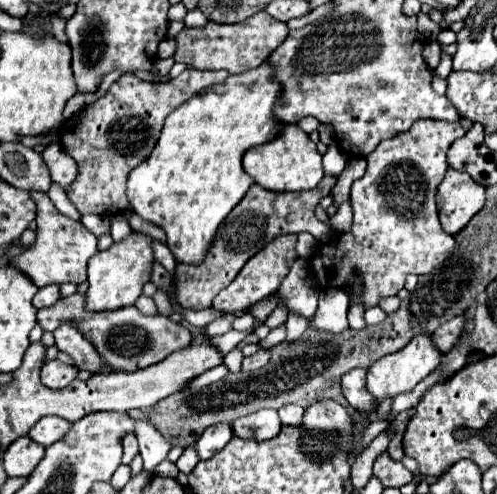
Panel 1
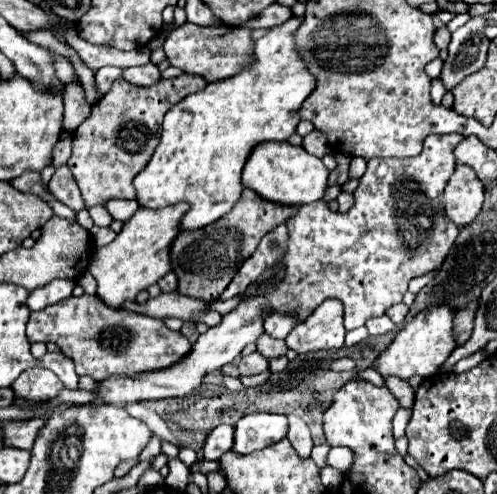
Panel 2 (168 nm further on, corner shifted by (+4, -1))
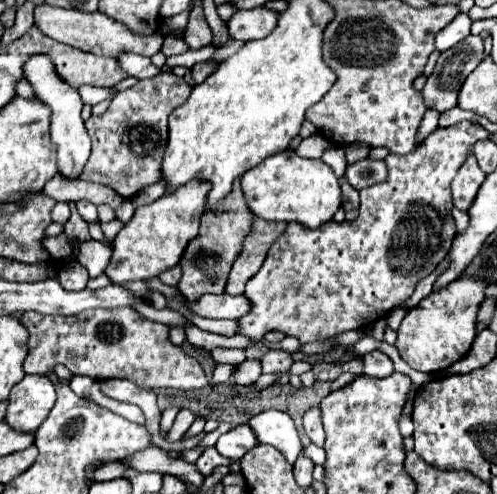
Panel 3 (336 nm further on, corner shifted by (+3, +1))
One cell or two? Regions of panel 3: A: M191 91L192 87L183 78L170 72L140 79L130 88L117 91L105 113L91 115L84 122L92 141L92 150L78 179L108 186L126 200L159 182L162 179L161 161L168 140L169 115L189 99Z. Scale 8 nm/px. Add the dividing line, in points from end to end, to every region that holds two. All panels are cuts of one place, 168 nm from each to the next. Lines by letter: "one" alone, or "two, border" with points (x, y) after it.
A: one

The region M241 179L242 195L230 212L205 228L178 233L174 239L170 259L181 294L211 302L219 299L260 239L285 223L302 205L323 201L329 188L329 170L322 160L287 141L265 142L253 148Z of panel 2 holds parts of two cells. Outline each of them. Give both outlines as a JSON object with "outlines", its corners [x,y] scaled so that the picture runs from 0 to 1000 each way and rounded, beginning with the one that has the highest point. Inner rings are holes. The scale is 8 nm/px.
{"outlines":[[[[533,287],[509,300],[485,348],[489,381],[513,389],[521,403],[565,419],[608,419],[608,415],[650,407],[662,381],[662,344],[648,324],[620,312],[612,298],[571,287]]],[[[489,381],[475,415],[447,441],[412,462],[358,472],[350,484],[342,524],[348,551],[358,561],[356,589],[410,609],[441,605],[483,536],[507,518],[523,484],[561,453],[573,451],[598,425],[602,419],[553,417],[551,411],[521,403],[505,383]]]]}

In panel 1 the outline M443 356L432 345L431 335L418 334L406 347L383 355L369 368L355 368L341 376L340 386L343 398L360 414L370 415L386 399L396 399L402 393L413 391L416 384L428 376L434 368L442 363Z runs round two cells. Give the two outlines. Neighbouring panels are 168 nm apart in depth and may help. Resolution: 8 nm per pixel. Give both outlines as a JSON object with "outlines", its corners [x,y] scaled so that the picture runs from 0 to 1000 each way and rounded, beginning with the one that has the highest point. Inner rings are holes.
{"outlines":[[[[841,676],[817,702],[799,711],[771,719],[757,735],[738,745],[738,763],[734,783],[746,806],[751,806],[751,822],[761,822],[777,808],[797,808],[809,796],[831,791],[837,777],[845,775],[853,763],[861,761],[873,745],[889,735],[891,721],[869,698],[867,678]]],[[[714,745],[686,761],[684,781],[690,806],[724,838],[744,840],[757,832],[751,806],[736,789],[738,745]]]]}

